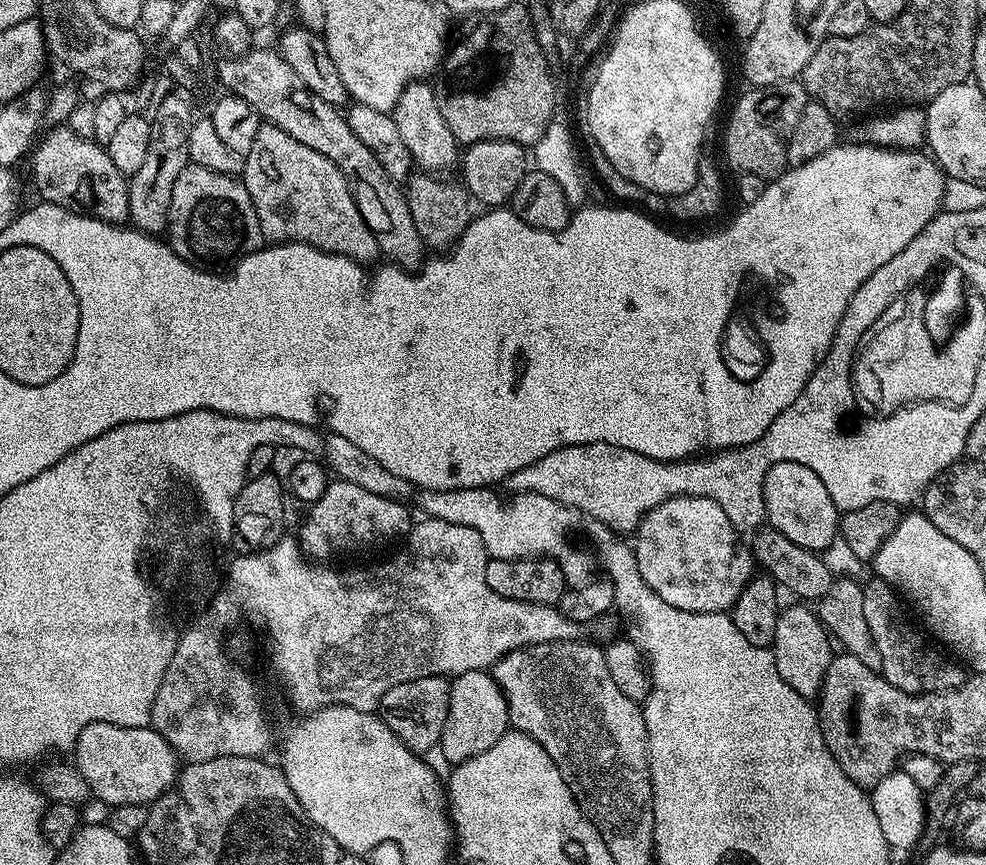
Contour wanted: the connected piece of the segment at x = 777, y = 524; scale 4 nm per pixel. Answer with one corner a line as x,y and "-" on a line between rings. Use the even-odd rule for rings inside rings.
778,462
770,466
764,479
764,510
766,520
776,531
786,534
790,542
798,542
798,546
812,544
812,552
822,553
838,536
838,529
832,524
832,511
836,507
830,498
830,490
810,470
801,464

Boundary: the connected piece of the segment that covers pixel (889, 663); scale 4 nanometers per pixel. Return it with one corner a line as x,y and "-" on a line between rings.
879,578
870,580
863,585
863,613
874,636
874,642
877,643
878,651
882,654
883,676
891,684
898,686
898,690
915,696
920,695
921,692
945,692
963,684
966,679
965,669
963,667
960,669
955,664
957,663
955,659
947,660
946,657
939,656
934,649
924,645
919,630
912,628
911,622
904,617
904,612
900,609
901,597
893,587

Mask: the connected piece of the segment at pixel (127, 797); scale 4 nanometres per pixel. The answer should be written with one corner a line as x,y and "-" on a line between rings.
90,722
74,745
74,763
86,778
93,797
111,806
119,804
151,805
176,783
176,751
155,728
127,728
110,722

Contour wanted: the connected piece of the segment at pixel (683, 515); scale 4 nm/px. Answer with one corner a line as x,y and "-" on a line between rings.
675,496
654,506
634,533
636,565
640,578
670,606
687,612
728,612
754,575
754,556
744,549
741,533
722,514
722,506
705,496

